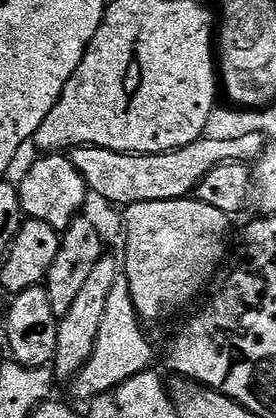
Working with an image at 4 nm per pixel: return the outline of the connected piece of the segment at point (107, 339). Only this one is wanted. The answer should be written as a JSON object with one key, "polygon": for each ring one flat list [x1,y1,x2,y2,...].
{"polygon":[[123,273,117,274,115,283,110,289,109,300,106,302,94,355,88,360,83,371,76,374,72,383,78,396,91,399,108,390,119,388,126,379,149,370,152,347,142,328,144,327,134,307,133,296,130,295,129,280]]}

